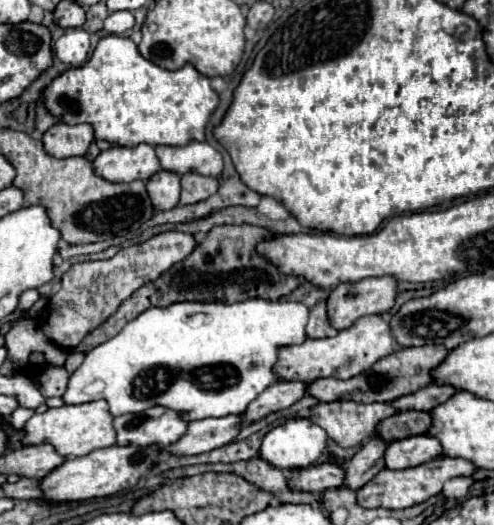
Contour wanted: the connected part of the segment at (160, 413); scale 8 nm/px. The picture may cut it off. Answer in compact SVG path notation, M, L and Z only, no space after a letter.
M153 406L139 414L123 414L115 418L113 426L121 446L169 446L185 436L189 422L177 410Z

